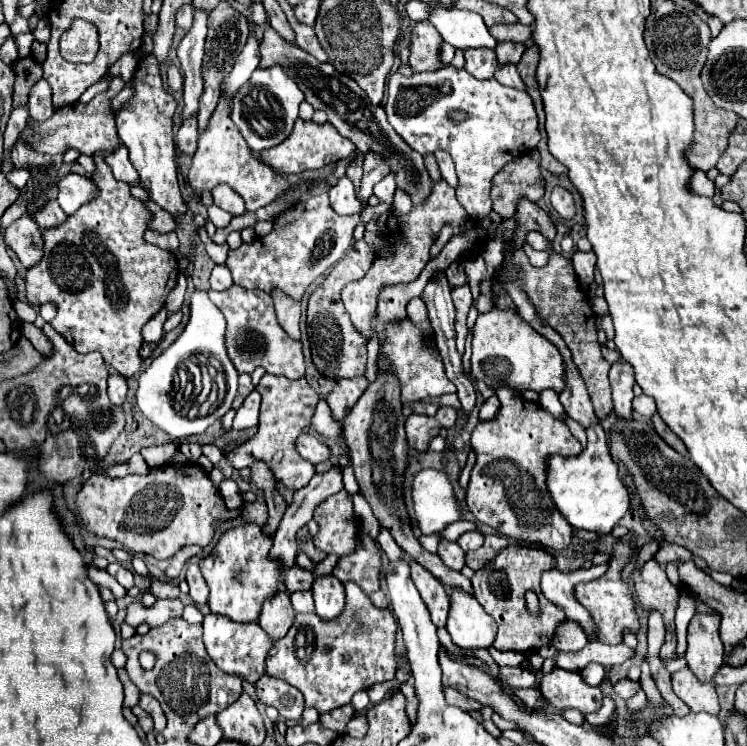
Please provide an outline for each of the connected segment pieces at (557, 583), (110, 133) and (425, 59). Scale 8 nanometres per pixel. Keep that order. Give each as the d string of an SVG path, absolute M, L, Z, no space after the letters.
M608 563L592 565L590 569L580 569L574 573L562 573L558 569L552 569L542 575L542 593L552 603L556 603L556 607L560 607L570 621L578 623L584 629L590 643L598 641L596 639L598 627L596 627L592 615L574 597L574 585L578 585L582 579L592 579L592 575L604 575L606 571L608 571Z
M114 77L110 89L102 95L96 95L90 103L72 103L68 107L62 107L60 111L54 111L54 115L42 123L42 131L30 131L30 123L20 133L20 141L28 143L32 151L36 153L48 153L48 155L60 155L70 149L82 153L82 155L94 155L96 151L108 151L118 145L116 135L116 123L114 115L110 113L110 97L114 97L124 87L124 81L120 77Z
M420 21L412 27L410 33L410 67L414 73L440 69L436 51L440 49L442 37L430 21Z

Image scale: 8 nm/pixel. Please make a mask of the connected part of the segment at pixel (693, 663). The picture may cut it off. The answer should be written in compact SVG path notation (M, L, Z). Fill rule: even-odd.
M720 615L694 617L688 625L686 661L700 681L712 681L724 665L724 647L718 637Z

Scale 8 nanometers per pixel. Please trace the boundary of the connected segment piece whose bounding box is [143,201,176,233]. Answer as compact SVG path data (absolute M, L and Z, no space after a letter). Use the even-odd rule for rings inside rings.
M151 201L143 202L151 214L152 219L148 222L147 230L156 231L156 233L168 233L176 229L176 223L172 223L172 219L168 219L168 215L164 215L164 210Z

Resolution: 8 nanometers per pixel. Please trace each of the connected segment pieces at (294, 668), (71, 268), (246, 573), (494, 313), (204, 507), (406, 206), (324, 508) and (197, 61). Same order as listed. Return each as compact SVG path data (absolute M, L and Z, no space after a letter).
M346 583L346 609L342 611L342 615L324 623L316 613L306 613L306 615L298 613L288 635L276 641L272 651L268 653L266 673L270 677L282 679L290 683L292 687L296 687L304 695L306 709L314 707L320 715L326 715L342 705L348 705L354 693L366 691L376 683L394 679L396 669L398 669L398 663L394 657L396 629L398 629L398 623L394 615L390 613L390 609L374 607L372 601L364 597L360 587L356 587L354 583Z
M94 155L94 163L96 169L92 173L92 181L96 185L96 195L60 227L50 227L50 241L44 243L40 263L26 271L26 297L30 305L56 305L56 317L50 325L68 339L78 353L98 351L102 353L106 365L116 369L122 377L132 377L142 367L140 331L160 309L164 309L180 267L174 253L144 243L142 235L146 231L148 213L142 203L130 195L130 185L112 177L112 169L102 155Z
M242 523L224 531L214 545L212 553L200 559L200 573L210 587L208 607L212 613L226 615L240 623L250 623L260 617L266 599L272 599L282 591L284 567L278 559L270 557L272 537L264 533L264 525Z
M492 307L488 313L480 313L472 327L472 357L470 357L470 379L494 377L494 389L500 385L514 387L518 391L532 389L536 393L544 389L564 389L564 365L558 349L542 335L538 335L516 311Z
M196 465L158 467L150 475L126 475L112 479L90 475L76 497L78 521L100 537L120 541L128 551L150 553L156 559L170 559L184 545L206 547L214 537L214 523L238 517L240 511L228 511L222 495L214 489L210 477Z
M396 191L394 195L394 211L400 215L408 215L412 211L412 203L408 203L408 195L404 195L404 191Z
M344 489L316 507L314 521L320 525L314 537L314 545L320 551L336 553L338 557L354 551L360 525L352 511L352 497Z
M194 11L194 25L178 45L178 59L184 71L184 111L182 119L190 119L198 113L198 99L202 95L202 59L206 39L206 17Z

